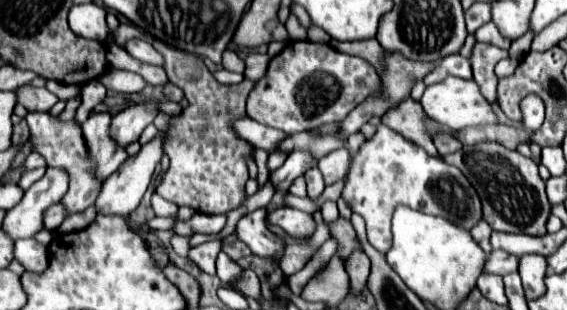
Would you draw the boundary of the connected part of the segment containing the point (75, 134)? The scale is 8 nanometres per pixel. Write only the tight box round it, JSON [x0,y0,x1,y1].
[26,113,102,213]

